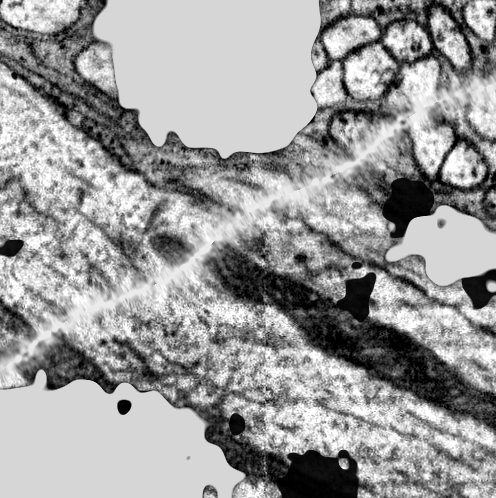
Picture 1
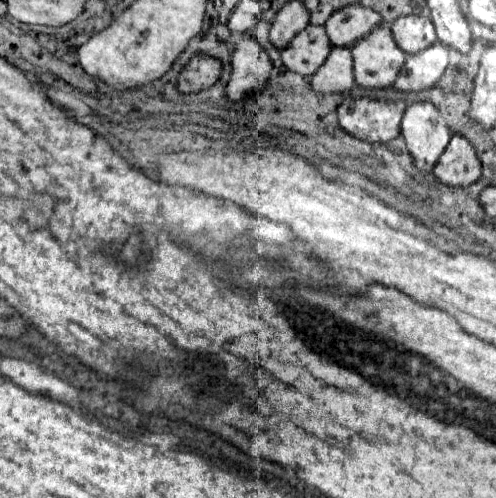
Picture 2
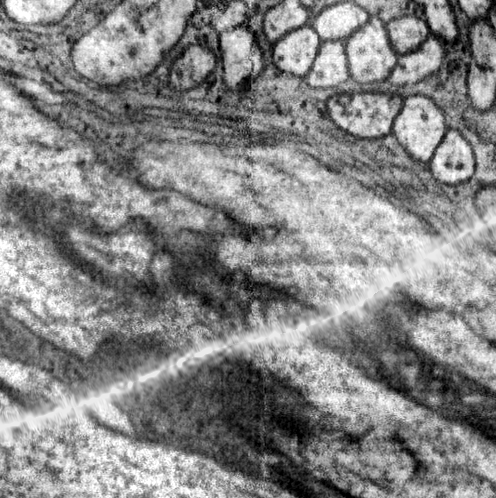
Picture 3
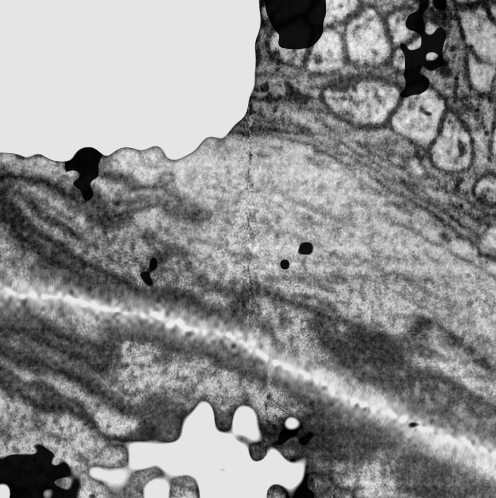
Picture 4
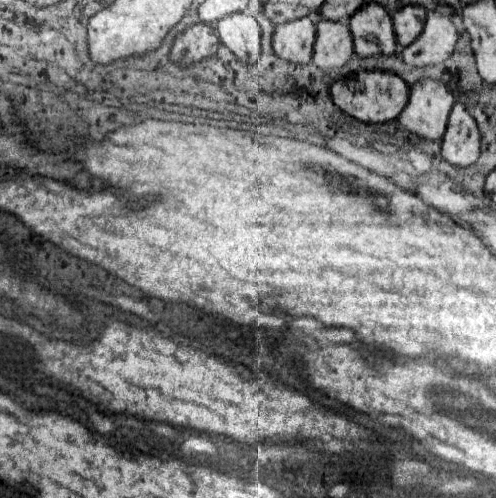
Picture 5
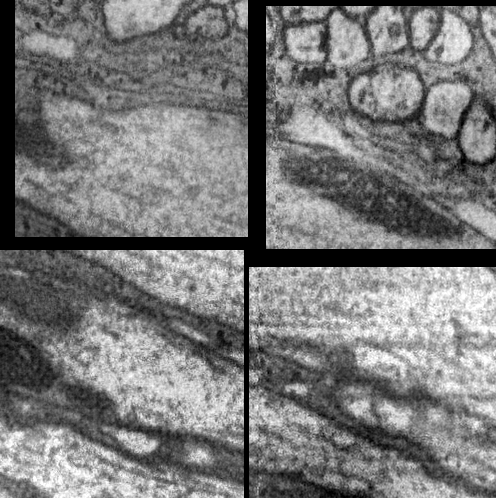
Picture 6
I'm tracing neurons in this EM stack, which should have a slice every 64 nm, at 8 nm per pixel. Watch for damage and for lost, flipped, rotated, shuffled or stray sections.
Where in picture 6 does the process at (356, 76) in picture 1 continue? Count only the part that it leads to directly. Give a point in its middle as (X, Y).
(387, 27)

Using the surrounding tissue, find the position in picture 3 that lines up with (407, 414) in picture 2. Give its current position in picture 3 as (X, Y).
(414, 411)

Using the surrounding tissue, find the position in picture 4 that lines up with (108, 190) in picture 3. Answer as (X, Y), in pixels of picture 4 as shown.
(106, 185)

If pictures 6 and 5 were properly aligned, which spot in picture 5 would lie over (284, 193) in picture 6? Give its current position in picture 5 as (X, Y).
(266, 187)

